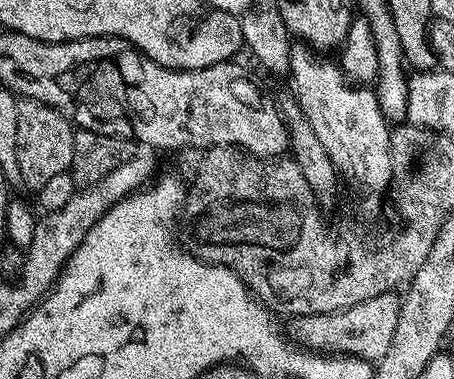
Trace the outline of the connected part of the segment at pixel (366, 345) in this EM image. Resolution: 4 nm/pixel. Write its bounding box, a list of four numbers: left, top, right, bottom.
[286,294,400,361]

